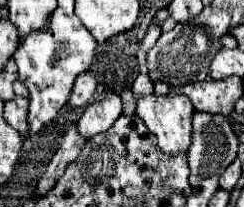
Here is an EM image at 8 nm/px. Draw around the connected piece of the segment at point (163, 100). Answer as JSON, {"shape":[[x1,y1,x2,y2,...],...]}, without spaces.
{"shape":[[147,94,137,98,135,114,157,136,159,148,169,154,189,150,193,104,181,96]]}

